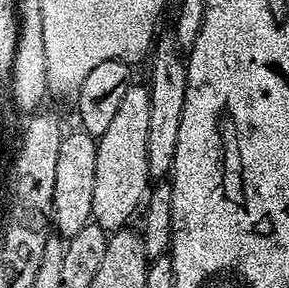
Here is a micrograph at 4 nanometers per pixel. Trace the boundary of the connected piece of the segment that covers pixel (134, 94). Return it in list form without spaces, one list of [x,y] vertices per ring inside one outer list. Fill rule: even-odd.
[[[128,86],[117,114],[105,133],[98,136],[97,174],[93,176],[93,209],[91,218],[108,233],[124,230],[135,210],[148,197],[149,184],[149,103],[150,90],[146,86]]]

